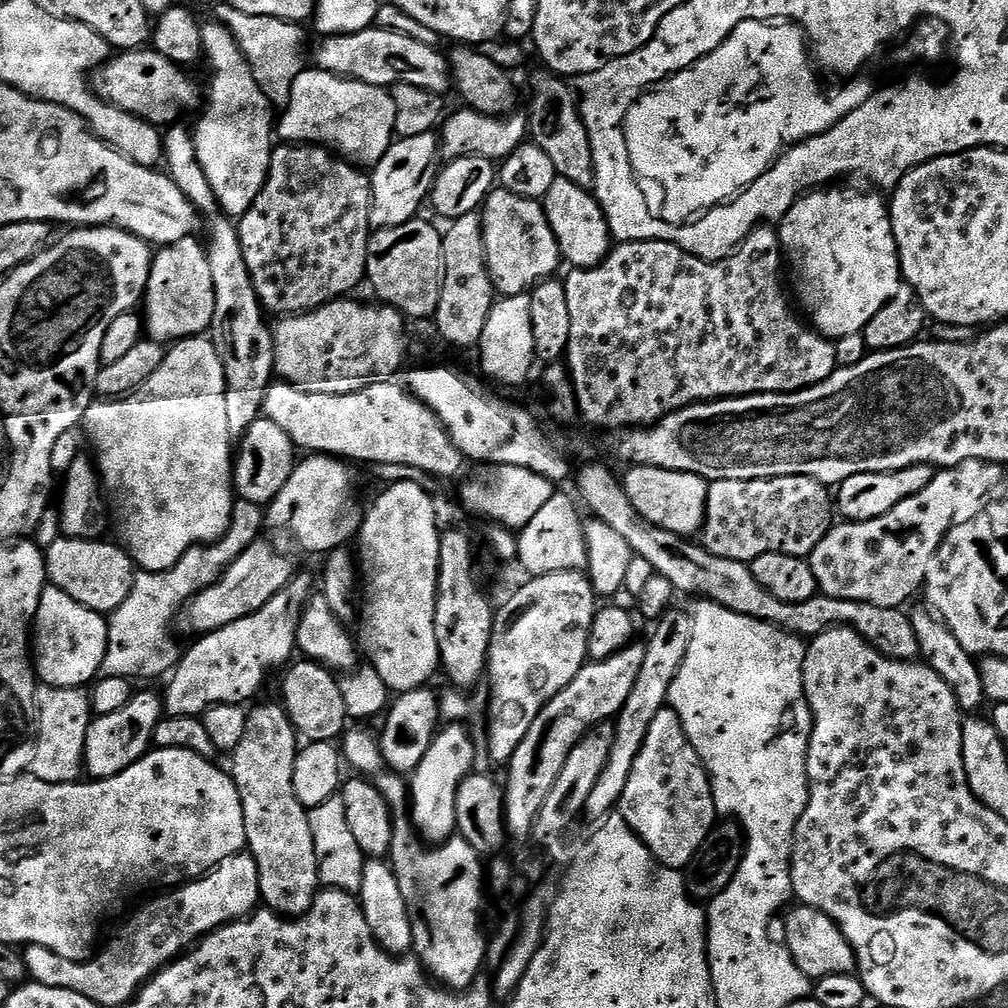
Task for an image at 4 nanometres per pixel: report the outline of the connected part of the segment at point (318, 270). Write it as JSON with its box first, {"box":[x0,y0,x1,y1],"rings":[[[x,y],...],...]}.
{"box":[238,142,374,317],"rings":[[[284,142],[273,147],[272,161],[268,167],[268,177],[264,183],[264,189],[258,194],[254,206],[250,206],[250,210],[246,210],[246,214],[239,217],[238,220],[240,245],[242,254],[246,258],[246,266],[250,270],[250,278],[254,282],[254,290],[258,294],[260,303],[269,313],[280,312],[276,314],[286,317],[302,312],[312,312],[315,308],[322,307],[323,304],[329,304],[331,300],[338,300],[355,293],[352,291],[360,283],[362,285],[365,283],[368,270],[368,242],[374,231],[372,227],[372,181],[365,173],[363,176],[359,170],[361,171],[355,163],[333,154],[323,146],[297,146]]]}

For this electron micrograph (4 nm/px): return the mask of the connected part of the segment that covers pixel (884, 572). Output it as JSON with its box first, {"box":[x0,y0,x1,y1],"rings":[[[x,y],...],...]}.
{"box":[810,460,1001,608],"rings":[[[967,460],[953,468],[945,468],[937,471],[933,475],[930,486],[926,486],[922,490],[918,490],[918,494],[914,494],[910,498],[906,498],[902,502],[898,502],[898,506],[894,506],[894,510],[890,510],[886,514],[882,514],[878,518],[870,518],[869,520],[854,520],[851,522],[840,522],[832,527],[826,534],[826,538],[822,538],[822,542],[818,542],[818,546],[814,546],[810,563],[814,570],[816,578],[817,589],[823,595],[830,598],[842,598],[843,600],[860,600],[864,604],[870,606],[882,606],[883,608],[900,608],[904,603],[911,598],[912,595],[919,593],[924,586],[924,579],[926,578],[926,570],[930,570],[930,562],[934,558],[934,554],[938,550],[938,546],[946,538],[946,534],[951,530],[952,525],[957,523],[958,517],[961,514],[975,514],[984,507],[986,501],[993,495],[992,491],[1000,484],[1000,468],[1001,465],[996,462],[989,462],[986,460]]]}

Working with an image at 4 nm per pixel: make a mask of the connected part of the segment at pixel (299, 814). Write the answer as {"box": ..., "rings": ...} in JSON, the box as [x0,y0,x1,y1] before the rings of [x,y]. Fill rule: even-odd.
{"box":[230,703,322,918],"rings":[[[279,703],[264,704],[249,711],[246,734],[230,754],[230,775],[238,786],[246,818],[246,848],[258,862],[261,901],[271,911],[289,918],[308,912],[322,888],[308,812],[294,794],[296,740],[296,727],[283,707]]]}

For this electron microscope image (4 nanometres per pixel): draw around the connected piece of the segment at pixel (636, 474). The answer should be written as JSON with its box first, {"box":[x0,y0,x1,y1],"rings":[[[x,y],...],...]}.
{"box":[622,464,709,538],"rings":[[[645,464],[632,466],[622,476],[622,483],[634,510],[667,532],[673,532],[685,538],[692,538],[703,529],[704,520],[708,517],[709,481],[689,472],[675,472],[665,468],[651,468]]]}

